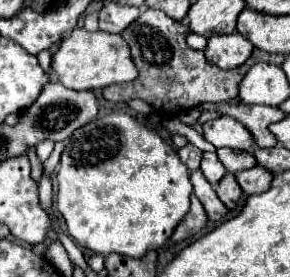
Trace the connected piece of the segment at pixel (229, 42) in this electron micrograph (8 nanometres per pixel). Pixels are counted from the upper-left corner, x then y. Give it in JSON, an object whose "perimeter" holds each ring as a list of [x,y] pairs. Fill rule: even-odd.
{"perimeter":[[[232,32],[232,34],[210,36],[204,54],[210,64],[230,70],[244,64],[250,58],[252,50],[254,46],[244,36],[238,36],[238,32]]]}

